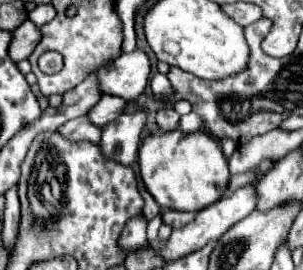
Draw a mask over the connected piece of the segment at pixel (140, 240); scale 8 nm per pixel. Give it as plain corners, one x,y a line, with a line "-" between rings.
137,214
135,218
131,218
125,228
123,228
123,234
121,234
121,240
119,244
127,250
135,250
139,246
143,246
147,242
145,238
145,226
147,226
147,218
145,214

